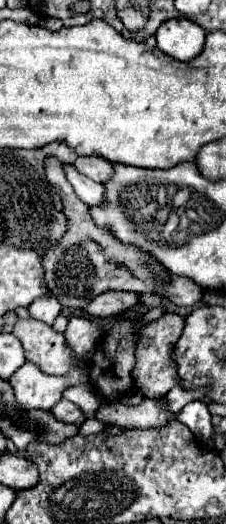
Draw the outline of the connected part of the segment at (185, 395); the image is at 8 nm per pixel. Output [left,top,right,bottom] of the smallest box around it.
[165,387,205,413]

